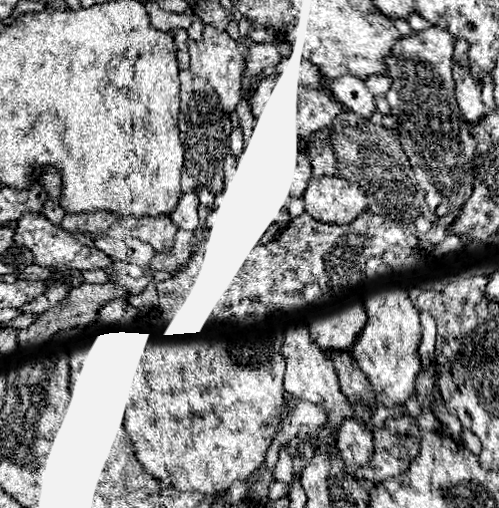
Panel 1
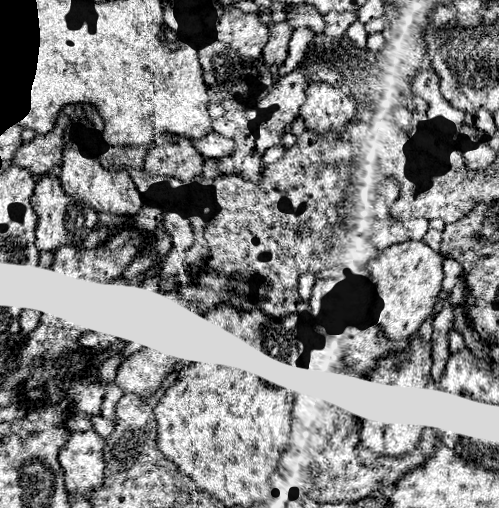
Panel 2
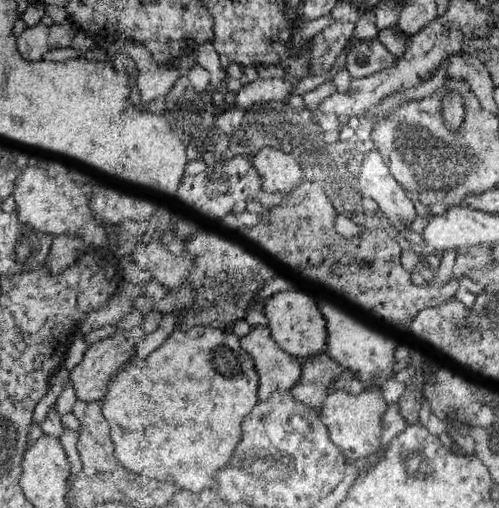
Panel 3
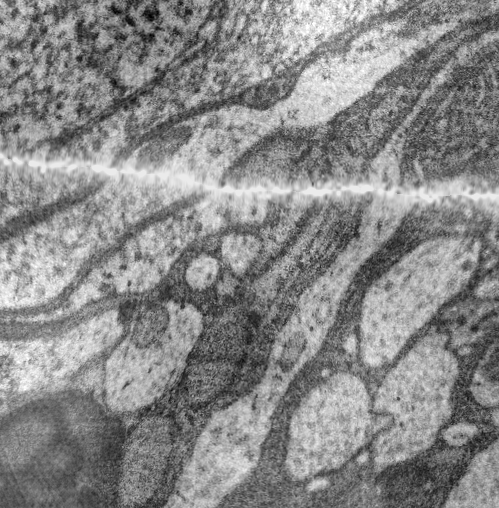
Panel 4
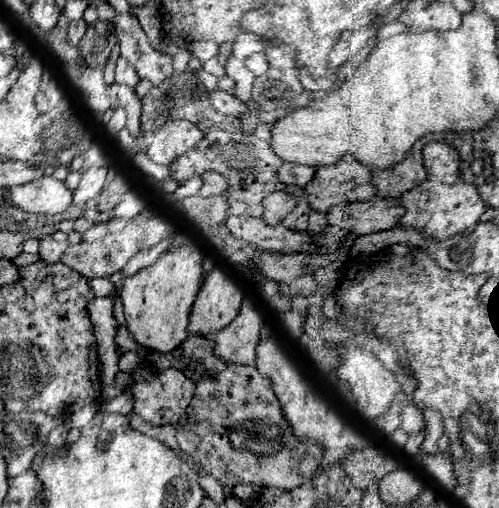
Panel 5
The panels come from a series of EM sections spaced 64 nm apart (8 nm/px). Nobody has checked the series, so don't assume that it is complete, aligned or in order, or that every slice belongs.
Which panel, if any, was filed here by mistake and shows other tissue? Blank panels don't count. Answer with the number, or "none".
4

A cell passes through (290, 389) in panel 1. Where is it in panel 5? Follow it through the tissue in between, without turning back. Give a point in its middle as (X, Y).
(235, 344)

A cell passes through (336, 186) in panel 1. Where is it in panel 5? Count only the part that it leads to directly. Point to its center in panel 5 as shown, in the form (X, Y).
(171, 140)

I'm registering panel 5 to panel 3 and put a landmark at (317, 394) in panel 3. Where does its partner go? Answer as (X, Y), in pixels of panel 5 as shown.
(194, 373)

